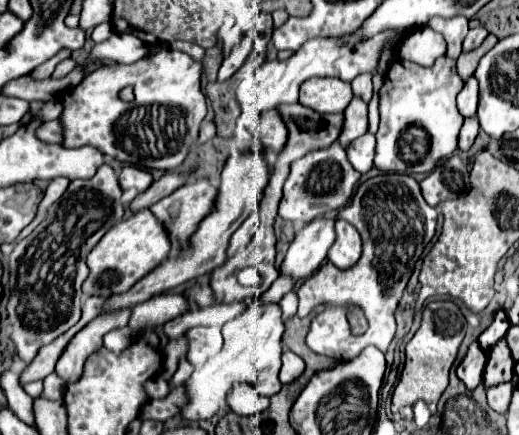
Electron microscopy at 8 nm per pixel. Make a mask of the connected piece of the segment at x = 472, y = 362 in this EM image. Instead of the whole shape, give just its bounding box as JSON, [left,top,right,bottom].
[458,342,486,390]

